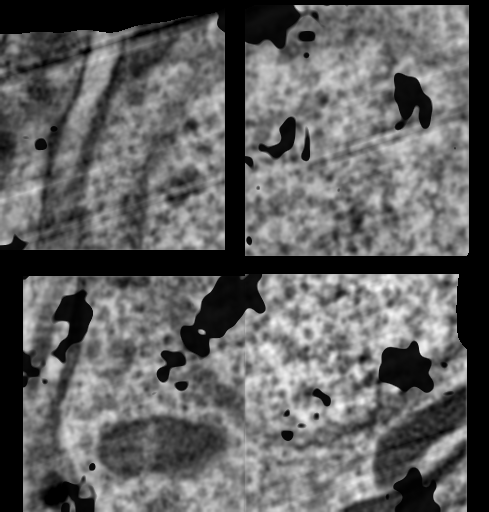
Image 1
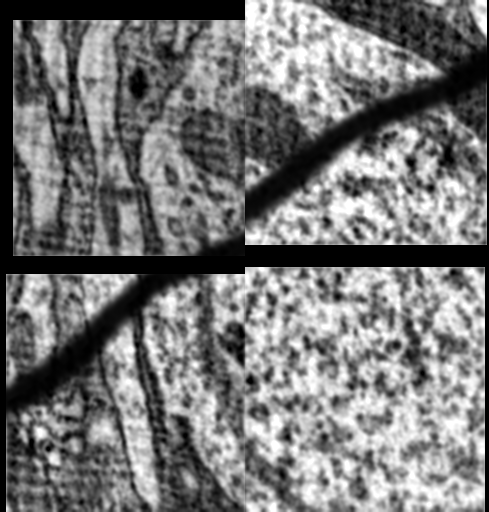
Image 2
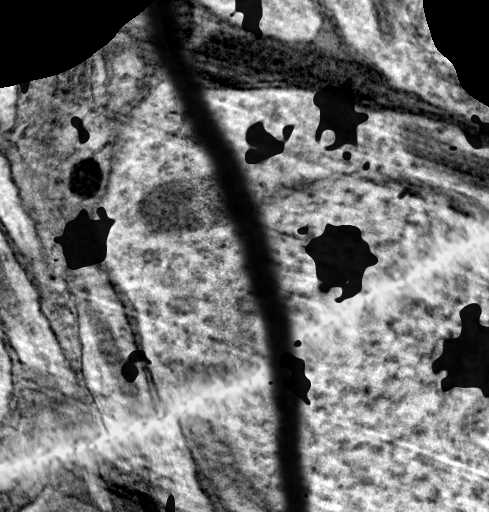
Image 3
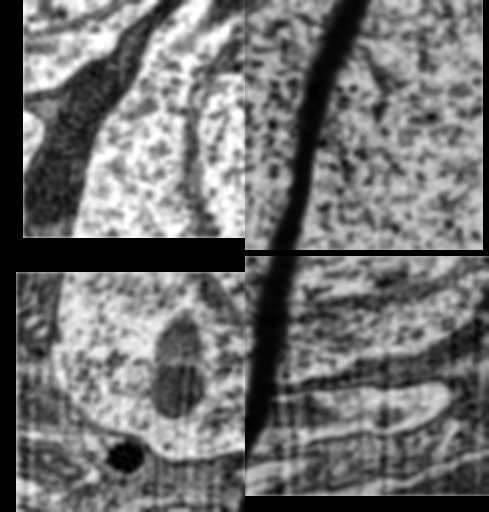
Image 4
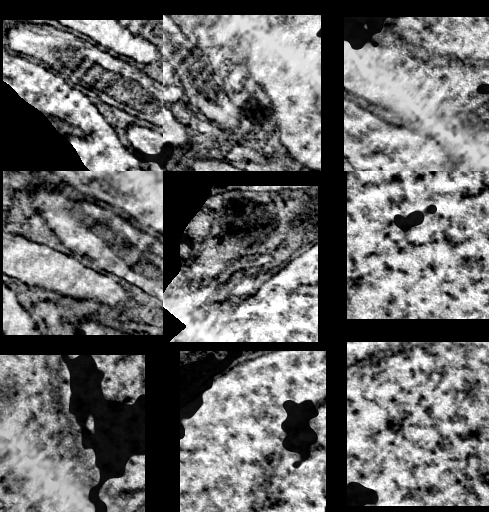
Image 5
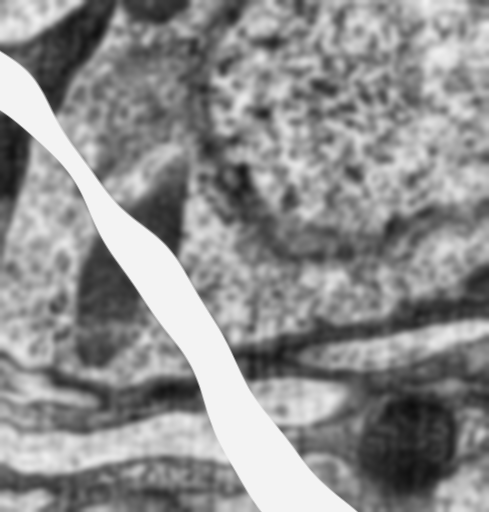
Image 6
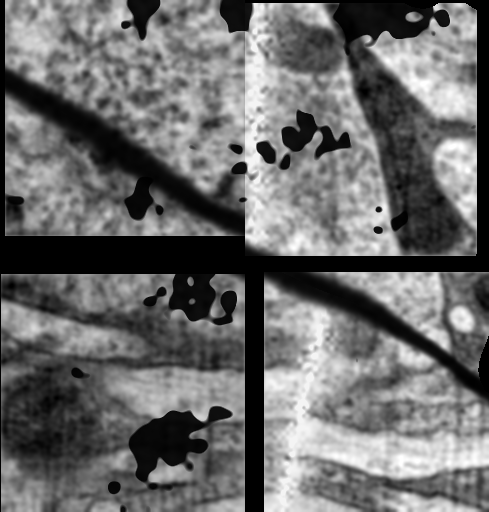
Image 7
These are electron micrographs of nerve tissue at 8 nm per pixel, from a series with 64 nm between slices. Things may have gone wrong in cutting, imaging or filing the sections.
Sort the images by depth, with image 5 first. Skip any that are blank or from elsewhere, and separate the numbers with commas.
5, 4, 3, 1, 2, 7, 6

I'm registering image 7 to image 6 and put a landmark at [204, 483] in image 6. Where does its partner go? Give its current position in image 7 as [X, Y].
[219, 445]

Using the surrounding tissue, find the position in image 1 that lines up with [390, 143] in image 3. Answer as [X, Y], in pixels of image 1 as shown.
[363, 467]

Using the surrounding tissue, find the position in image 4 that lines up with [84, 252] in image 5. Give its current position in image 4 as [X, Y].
[273, 446]

